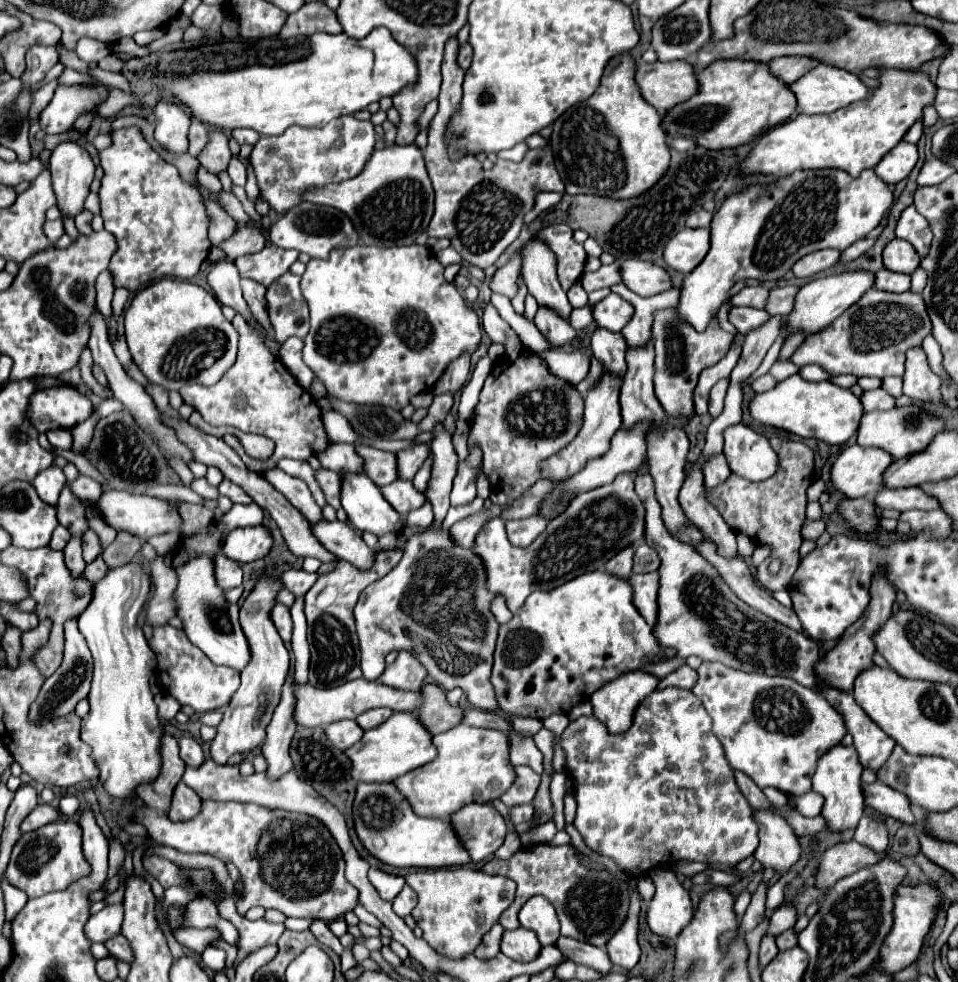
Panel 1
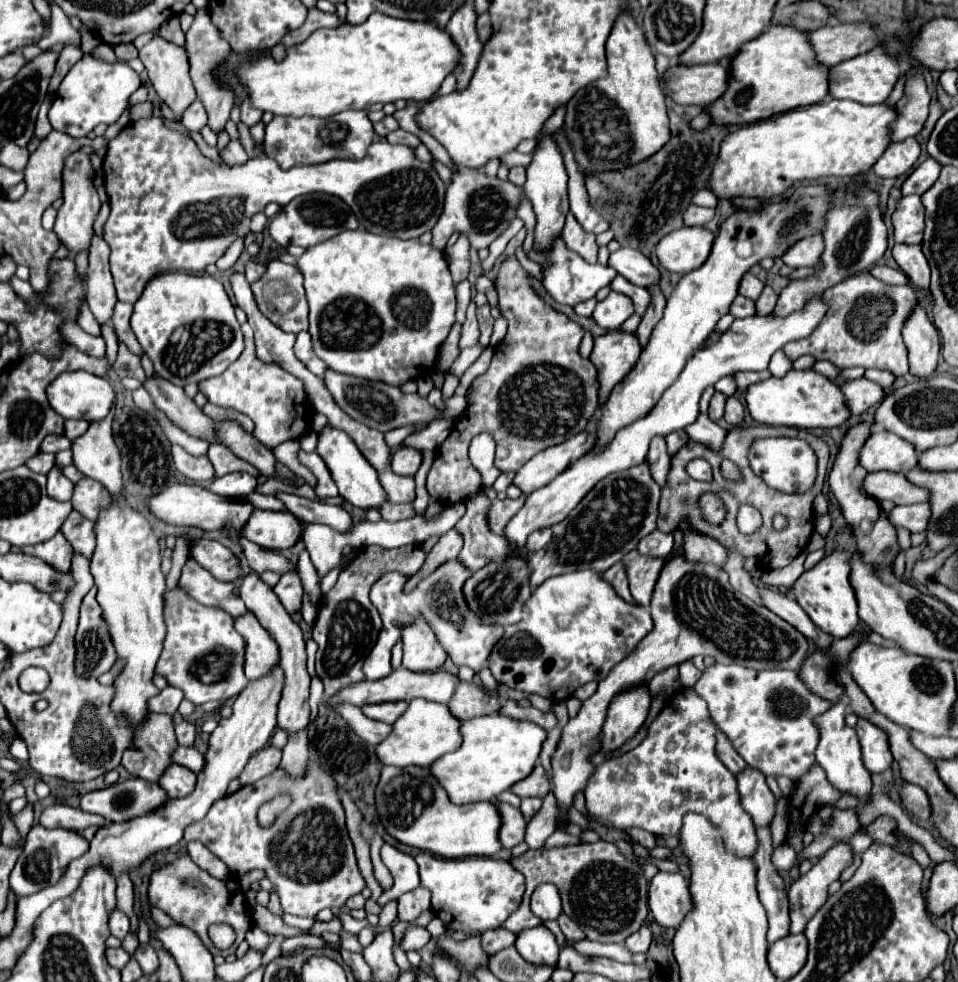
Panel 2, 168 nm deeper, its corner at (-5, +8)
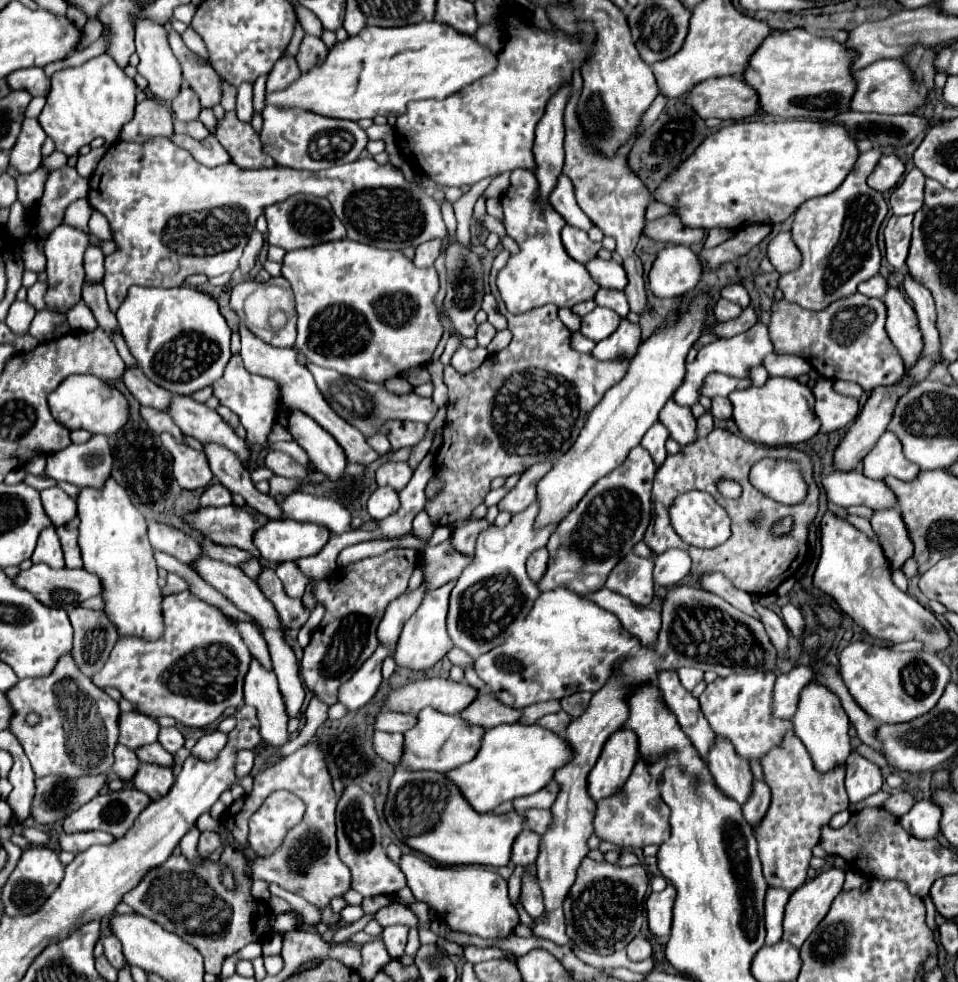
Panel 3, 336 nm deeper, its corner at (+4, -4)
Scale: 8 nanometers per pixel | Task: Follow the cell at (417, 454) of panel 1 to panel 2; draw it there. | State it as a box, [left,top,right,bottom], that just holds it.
[390,448,422,476]

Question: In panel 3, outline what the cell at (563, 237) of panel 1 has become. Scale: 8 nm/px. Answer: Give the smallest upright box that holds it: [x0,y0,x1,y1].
[561,226,601,264]

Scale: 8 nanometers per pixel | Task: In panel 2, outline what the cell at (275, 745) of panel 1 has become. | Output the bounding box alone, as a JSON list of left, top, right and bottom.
[240,574,310,736]

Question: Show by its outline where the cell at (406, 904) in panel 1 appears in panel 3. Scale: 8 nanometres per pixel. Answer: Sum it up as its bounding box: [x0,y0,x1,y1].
[383,926,409,960]

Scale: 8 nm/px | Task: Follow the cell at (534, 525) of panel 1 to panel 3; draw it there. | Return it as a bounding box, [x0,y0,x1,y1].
[527,548,549,582]

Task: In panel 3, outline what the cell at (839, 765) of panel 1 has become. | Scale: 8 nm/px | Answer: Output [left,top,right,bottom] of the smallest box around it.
[791,680,851,772]

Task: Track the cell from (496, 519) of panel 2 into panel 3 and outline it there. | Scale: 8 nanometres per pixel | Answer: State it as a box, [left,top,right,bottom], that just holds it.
[451,520,487,556]

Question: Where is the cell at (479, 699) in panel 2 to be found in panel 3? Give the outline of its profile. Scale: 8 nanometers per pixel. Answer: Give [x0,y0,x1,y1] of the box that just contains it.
[461,692,521,730]

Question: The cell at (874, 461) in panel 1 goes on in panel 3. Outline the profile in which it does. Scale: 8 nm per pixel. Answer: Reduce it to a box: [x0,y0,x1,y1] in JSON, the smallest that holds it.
[863,432,919,480]

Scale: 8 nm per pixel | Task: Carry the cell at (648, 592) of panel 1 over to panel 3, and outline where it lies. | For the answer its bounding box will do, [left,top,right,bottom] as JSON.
[605,554,653,606]

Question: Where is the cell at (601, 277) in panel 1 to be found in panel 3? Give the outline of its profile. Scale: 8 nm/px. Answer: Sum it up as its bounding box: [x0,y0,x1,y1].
[497,168,599,314]

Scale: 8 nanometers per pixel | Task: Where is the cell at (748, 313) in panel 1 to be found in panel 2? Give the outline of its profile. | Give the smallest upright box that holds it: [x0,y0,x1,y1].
[730,296,756,318]

